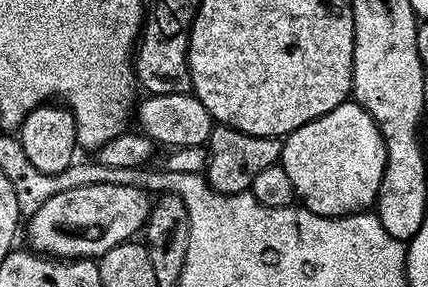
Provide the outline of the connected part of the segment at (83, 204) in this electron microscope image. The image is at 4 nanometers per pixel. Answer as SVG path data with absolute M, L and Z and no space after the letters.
M88 185L80 186L78 189L62 190L61 193L54 194L52 198L46 199L46 202L43 202L42 206L38 210L34 211L32 216L27 217L26 228L28 224L28 244L27 247L31 251L41 253L46 256L53 258L98 258L102 254L106 254L106 250L114 250L114 246L119 244L127 244L133 239L132 236L136 231L138 233L145 227L145 224L148 221L148 216L151 214L153 201L148 200L149 193L140 188L135 188L134 186L128 185Z

